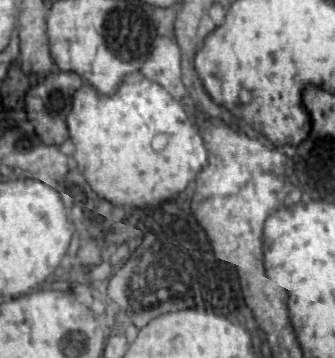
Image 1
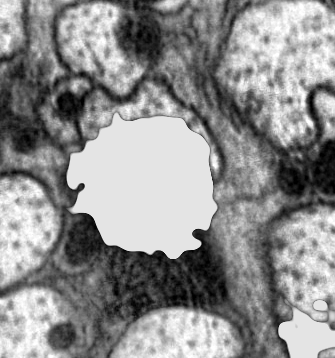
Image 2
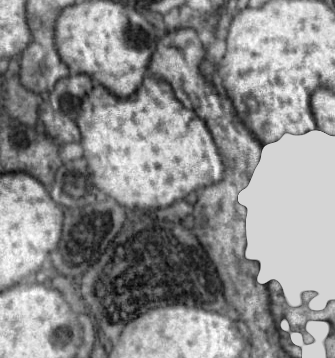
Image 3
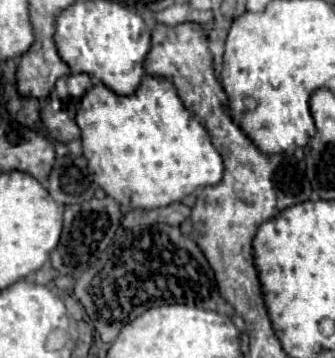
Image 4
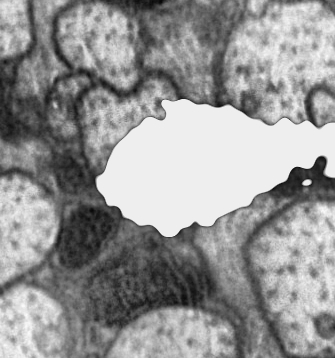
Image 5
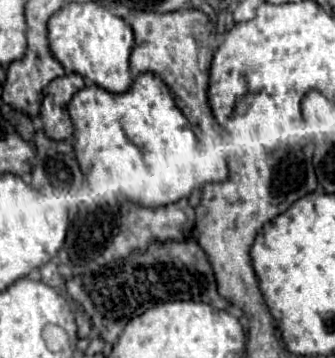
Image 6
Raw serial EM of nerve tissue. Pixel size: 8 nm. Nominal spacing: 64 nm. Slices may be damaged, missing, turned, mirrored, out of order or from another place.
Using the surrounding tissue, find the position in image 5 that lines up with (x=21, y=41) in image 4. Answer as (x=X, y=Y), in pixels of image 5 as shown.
(x=21, y=41)

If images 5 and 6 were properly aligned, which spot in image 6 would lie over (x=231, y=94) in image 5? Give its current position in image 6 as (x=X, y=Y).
(x=224, y=96)

